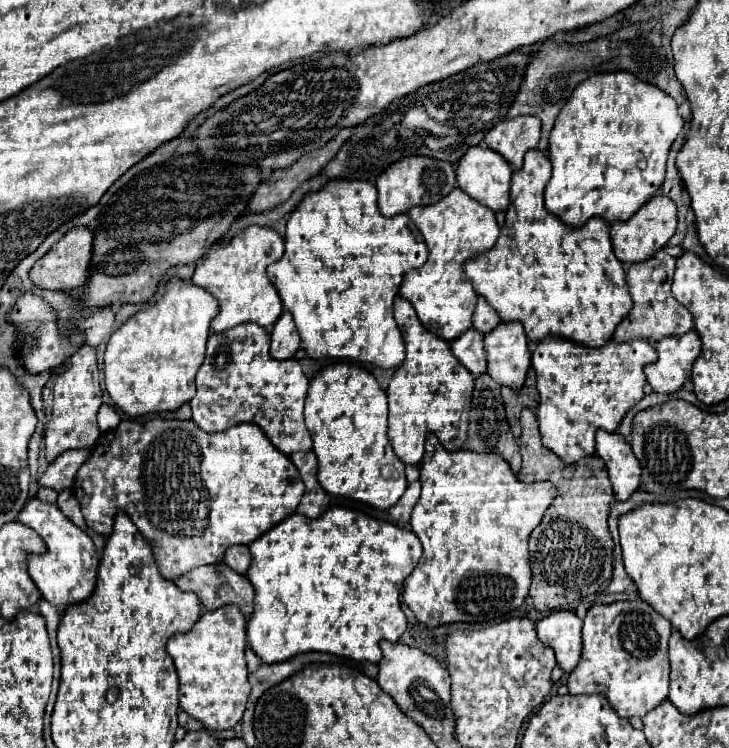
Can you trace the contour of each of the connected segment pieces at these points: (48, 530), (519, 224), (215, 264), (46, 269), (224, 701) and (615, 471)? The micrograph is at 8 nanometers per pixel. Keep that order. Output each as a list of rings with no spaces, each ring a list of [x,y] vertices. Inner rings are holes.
[[[34,497],[32,501],[26,503],[26,507],[18,515],[18,521],[24,523],[26,527],[32,527],[44,539],[46,549],[48,549],[42,555],[26,557],[28,573],[32,577],[32,581],[36,583],[38,591],[42,593],[42,597],[50,599],[50,603],[54,603],[60,613],[64,611],[66,605],[72,605],[72,603],[78,603],[78,601],[84,601],[86,597],[90,597],[90,593],[94,591],[94,585],[96,585],[98,553],[94,549],[92,539],[86,535],[86,531],[82,531],[70,519],[66,519],[66,515],[60,511],[60,507],[56,507],[56,503],[44,503],[38,497]],[[86,551],[92,559],[90,567],[84,567]]]
[[[526,151],[522,169],[518,169],[510,181],[510,205],[506,209],[506,221],[496,245],[486,253],[464,261],[464,273],[472,281],[476,293],[496,309],[500,319],[520,321],[532,341],[538,341],[542,335],[562,335],[574,343],[600,347],[600,343],[612,337],[614,327],[630,311],[626,271],[614,257],[608,233],[610,229],[604,219],[592,217],[582,227],[570,227],[544,207],[542,193],[548,183],[550,171],[552,165],[544,151]]]
[[[250,225],[230,239],[230,243],[212,249],[198,265],[200,273],[206,273],[208,291],[218,299],[218,315],[214,317],[212,331],[222,333],[234,325],[252,321],[262,327],[270,327],[282,315],[282,299],[276,287],[266,277],[266,267],[282,257],[284,239],[270,227]]]
[[[74,227],[70,229],[54,247],[34,263],[30,271],[30,281],[40,289],[52,289],[52,291],[64,291],[72,293],[84,287],[86,275],[88,275],[88,263],[90,263],[90,243],[92,233],[86,227]]]
[[[224,605],[204,613],[186,633],[176,633],[168,639],[168,653],[176,663],[180,679],[180,709],[200,721],[208,731],[234,729],[246,709],[250,695],[248,669],[244,659],[246,619],[234,605]]]
[[[598,429],[596,455],[600,455],[606,463],[616,499],[626,501],[640,485],[640,465],[632,453],[632,447],[620,433],[608,433]]]

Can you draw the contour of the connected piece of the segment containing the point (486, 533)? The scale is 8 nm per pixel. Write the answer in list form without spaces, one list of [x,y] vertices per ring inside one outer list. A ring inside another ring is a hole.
[[[436,435],[426,437],[420,471],[422,493],[412,511],[410,525],[420,537],[424,553],[412,573],[404,579],[404,603],[426,627],[456,621],[488,623],[518,609],[524,603],[532,581],[528,537],[538,527],[544,511],[556,497],[556,493],[552,493],[552,483],[520,481],[512,473],[506,459],[498,453],[474,453],[466,449],[446,451]]]

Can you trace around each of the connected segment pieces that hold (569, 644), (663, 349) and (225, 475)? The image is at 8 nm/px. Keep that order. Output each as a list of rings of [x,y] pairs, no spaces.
[[[552,611],[536,623],[538,639],[554,649],[562,671],[570,673],[582,653],[582,619],[574,611]]]
[[[696,331],[686,335],[670,335],[656,341],[658,361],[644,367],[650,387],[658,393],[678,391],[692,375],[692,363],[700,355],[702,341]]]
[[[162,417],[144,423],[124,419],[116,429],[102,433],[90,457],[80,467],[72,491],[80,501],[88,527],[104,537],[112,531],[114,509],[126,511],[140,533],[154,541],[160,573],[172,581],[194,567],[222,563],[230,545],[250,545],[294,513],[304,495],[298,469],[290,463],[288,455],[282,455],[282,451],[262,435],[256,423],[238,423],[238,427],[210,435],[194,421]]]

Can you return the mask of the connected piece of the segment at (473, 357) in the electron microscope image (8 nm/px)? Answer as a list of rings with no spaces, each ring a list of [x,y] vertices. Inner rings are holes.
[[[470,329],[450,343],[452,353],[472,375],[486,373],[486,355],[482,351],[482,339],[484,335],[480,335],[480,331]]]

